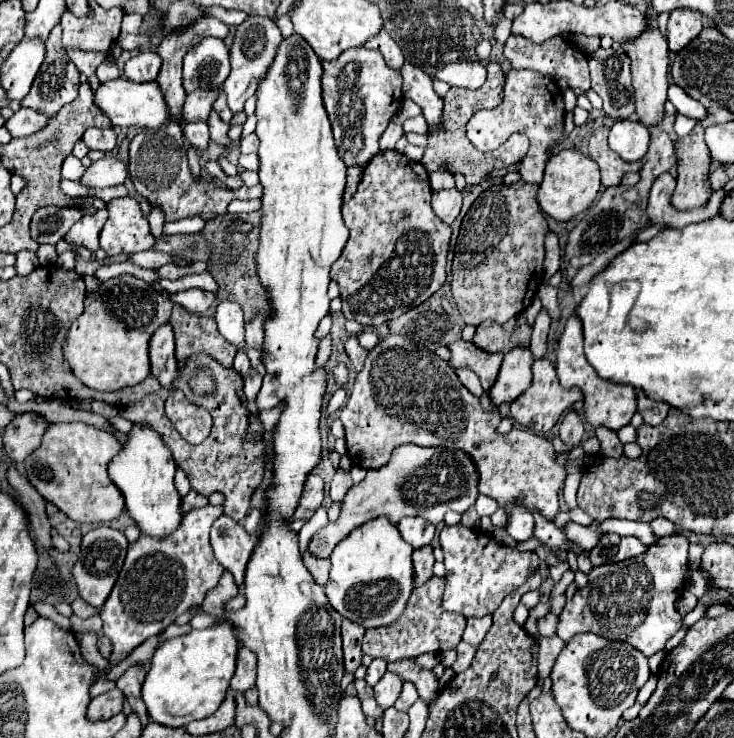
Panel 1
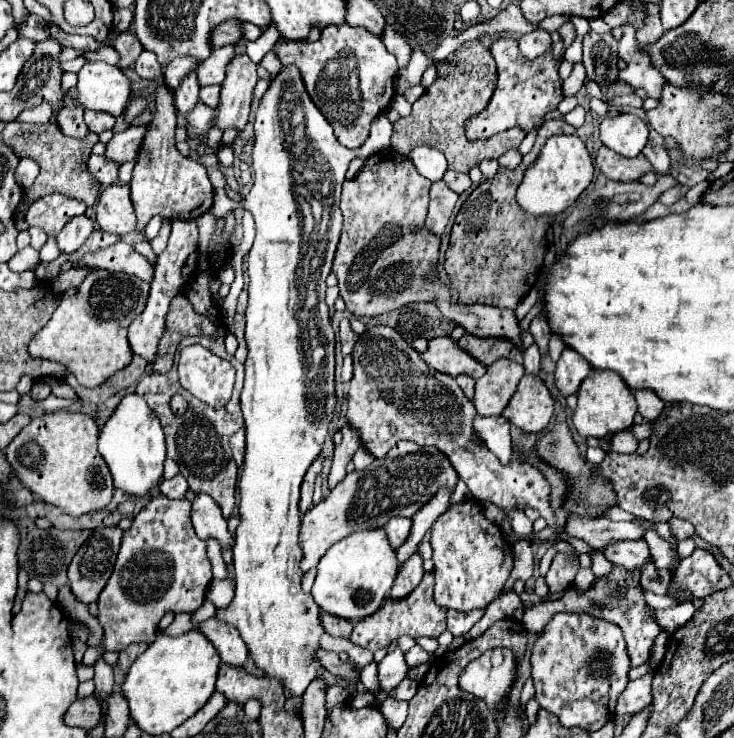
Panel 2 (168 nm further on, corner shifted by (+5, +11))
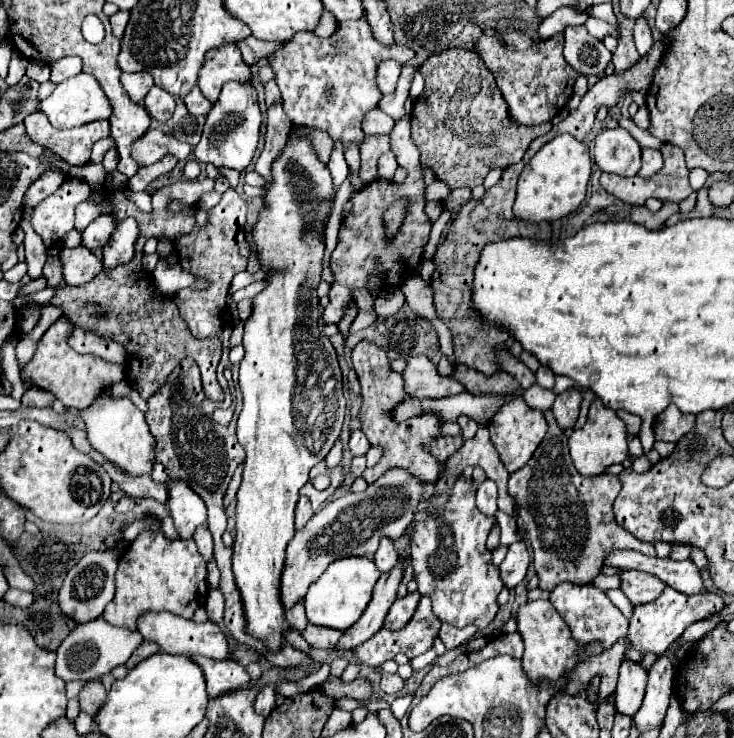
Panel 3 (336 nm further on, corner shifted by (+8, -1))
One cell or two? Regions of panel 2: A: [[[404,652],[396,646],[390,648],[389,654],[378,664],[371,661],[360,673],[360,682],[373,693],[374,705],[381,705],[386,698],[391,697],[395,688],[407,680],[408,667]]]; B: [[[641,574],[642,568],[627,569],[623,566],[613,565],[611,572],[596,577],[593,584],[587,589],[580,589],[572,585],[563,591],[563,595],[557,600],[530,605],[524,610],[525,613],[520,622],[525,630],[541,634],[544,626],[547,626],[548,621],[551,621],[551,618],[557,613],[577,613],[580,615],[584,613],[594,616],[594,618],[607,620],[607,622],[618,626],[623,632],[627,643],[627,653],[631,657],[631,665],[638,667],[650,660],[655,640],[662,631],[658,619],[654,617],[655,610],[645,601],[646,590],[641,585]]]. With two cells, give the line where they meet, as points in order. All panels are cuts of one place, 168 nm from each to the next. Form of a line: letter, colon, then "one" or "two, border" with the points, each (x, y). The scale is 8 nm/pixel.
A: two, border (378, 664), (377, 689), (373, 693)
B: one

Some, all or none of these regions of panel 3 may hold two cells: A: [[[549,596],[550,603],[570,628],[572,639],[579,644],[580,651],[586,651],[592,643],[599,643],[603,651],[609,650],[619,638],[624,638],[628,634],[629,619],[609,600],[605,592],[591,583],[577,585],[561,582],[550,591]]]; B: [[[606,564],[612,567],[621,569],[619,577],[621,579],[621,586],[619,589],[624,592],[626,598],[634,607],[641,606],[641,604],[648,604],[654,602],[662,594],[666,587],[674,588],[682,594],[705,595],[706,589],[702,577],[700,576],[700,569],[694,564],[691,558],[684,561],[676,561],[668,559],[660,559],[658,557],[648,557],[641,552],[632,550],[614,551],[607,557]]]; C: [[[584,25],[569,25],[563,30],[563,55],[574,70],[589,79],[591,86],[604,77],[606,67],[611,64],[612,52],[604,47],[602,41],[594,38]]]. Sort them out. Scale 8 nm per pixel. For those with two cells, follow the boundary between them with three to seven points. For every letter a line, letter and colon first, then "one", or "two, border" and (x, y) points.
A: one
B: two, border (621, 570), (623, 568), (632, 568), (651, 573), (667, 586)
C: one

